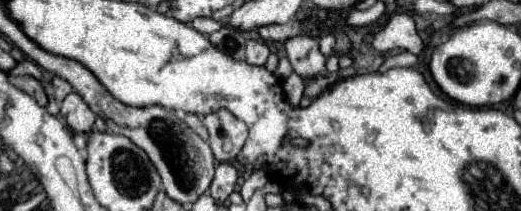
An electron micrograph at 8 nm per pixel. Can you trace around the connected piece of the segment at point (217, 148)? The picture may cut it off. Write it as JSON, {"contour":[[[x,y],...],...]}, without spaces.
{"contour":[[[225,109],[205,115],[203,125],[209,131],[209,145],[211,145],[213,157],[219,163],[233,161],[247,141],[247,125],[235,119]]]}

